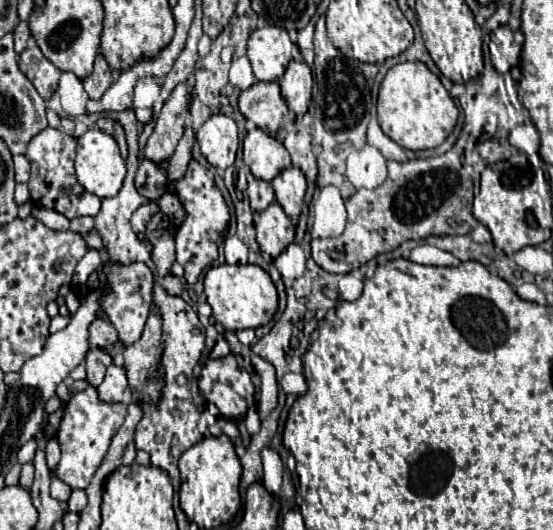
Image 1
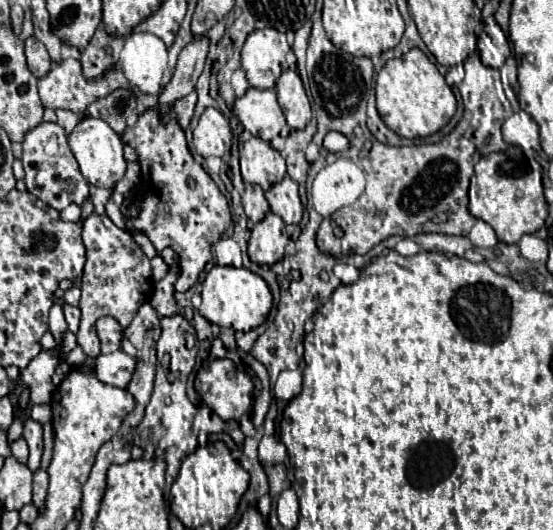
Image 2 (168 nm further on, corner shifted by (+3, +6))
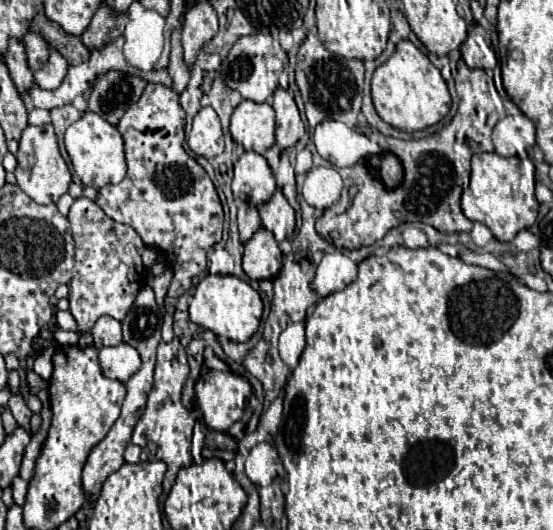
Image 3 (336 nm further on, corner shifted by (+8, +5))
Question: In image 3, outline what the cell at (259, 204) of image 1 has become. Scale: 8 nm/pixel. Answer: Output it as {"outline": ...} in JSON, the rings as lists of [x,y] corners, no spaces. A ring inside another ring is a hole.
{"outline":[[[237,201],[237,207],[239,207],[239,215],[237,215],[239,235],[241,235],[241,241],[245,243],[245,241],[249,241],[249,237],[261,227],[261,219],[259,219],[259,213],[257,213],[255,203]]]}

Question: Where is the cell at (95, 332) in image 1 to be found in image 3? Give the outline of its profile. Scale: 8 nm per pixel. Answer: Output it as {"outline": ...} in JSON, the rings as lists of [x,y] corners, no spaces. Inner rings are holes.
{"outline":[[[101,317],[93,331],[91,331],[93,339],[95,339],[95,347],[107,347],[107,345],[119,345],[121,343],[121,323],[113,317]]]}

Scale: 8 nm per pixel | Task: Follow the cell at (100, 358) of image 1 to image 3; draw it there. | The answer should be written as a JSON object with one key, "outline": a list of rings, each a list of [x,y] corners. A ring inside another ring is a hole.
{"outline":[[[81,197],[75,199],[67,215],[75,239],[75,267],[73,279],[69,283],[69,311],[77,321],[79,333],[91,333],[91,327],[101,315],[115,317],[121,321],[131,309],[135,295],[139,293],[139,281],[147,275],[141,263],[141,253],[145,249],[141,237],[127,225],[109,219],[103,209]]]}

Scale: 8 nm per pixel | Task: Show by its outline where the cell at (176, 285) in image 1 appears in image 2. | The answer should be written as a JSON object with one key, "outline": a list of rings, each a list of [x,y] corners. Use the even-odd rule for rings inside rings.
{"outline":[[[170,266],[168,274],[154,286],[150,302],[160,316],[174,316],[180,312],[176,306],[176,300],[174,300],[174,282],[178,280],[178,274],[180,274],[180,268]]]}

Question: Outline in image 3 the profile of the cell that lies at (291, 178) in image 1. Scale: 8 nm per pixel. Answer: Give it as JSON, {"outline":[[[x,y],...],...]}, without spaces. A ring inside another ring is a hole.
{"outline":[[[275,191],[275,195],[259,207],[259,215],[263,227],[269,229],[279,243],[283,239],[291,239],[295,229],[295,211],[287,203],[287,199],[283,199],[281,191]]]}

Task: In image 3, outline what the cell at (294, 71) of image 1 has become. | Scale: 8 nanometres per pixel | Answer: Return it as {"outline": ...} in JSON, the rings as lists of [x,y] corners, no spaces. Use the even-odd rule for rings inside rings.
{"outline":[[[279,87],[273,95],[273,109],[277,113],[277,131],[275,131],[277,145],[281,149],[293,147],[305,133],[293,95],[287,89]]]}

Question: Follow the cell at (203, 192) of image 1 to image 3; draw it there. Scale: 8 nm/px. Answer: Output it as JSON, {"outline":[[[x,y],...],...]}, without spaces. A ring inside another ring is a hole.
{"outline":[[[149,83],[141,99],[127,109],[127,113],[117,125],[117,131],[125,141],[127,175],[121,183],[99,189],[99,199],[97,199],[97,205],[105,211],[107,217],[111,217],[117,223],[131,225],[147,247],[167,253],[167,263],[173,269],[173,281],[169,285],[167,295],[173,299],[183,295],[191,287],[191,279],[201,271],[205,271],[207,249],[221,239],[221,231],[223,231],[223,207],[219,195],[205,169],[185,153],[183,129],[185,129],[185,113],[179,105],[179,95],[173,93],[169,87]]]}

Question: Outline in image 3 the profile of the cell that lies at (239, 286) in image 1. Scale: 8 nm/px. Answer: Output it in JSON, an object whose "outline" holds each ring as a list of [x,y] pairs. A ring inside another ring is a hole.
{"outline":[[[205,275],[189,303],[189,317],[193,323],[231,341],[247,341],[259,329],[261,313],[261,295],[247,281],[235,275]]]}

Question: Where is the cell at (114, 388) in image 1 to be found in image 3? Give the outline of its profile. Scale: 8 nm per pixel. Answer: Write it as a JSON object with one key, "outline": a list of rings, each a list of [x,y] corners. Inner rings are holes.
{"outline":[[[121,343],[115,347],[103,347],[99,351],[99,365],[103,375],[109,379],[127,383],[127,379],[141,367],[141,359],[131,345]]]}

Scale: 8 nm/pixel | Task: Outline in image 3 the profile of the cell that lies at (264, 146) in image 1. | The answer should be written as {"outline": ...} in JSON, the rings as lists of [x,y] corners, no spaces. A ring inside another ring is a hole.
{"outline":[[[245,151],[237,159],[231,183],[235,197],[261,205],[269,201],[269,197],[275,193],[275,187],[275,175],[263,155],[255,151]]]}

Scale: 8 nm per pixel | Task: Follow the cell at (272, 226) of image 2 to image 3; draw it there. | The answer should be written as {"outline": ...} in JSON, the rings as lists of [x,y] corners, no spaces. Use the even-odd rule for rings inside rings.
{"outline":[[[261,227],[245,243],[243,271],[247,273],[249,279],[257,279],[257,281],[269,279],[269,277],[275,277],[277,271],[281,269],[281,259],[283,259],[283,253],[279,249],[279,243],[271,235],[271,231]]]}

